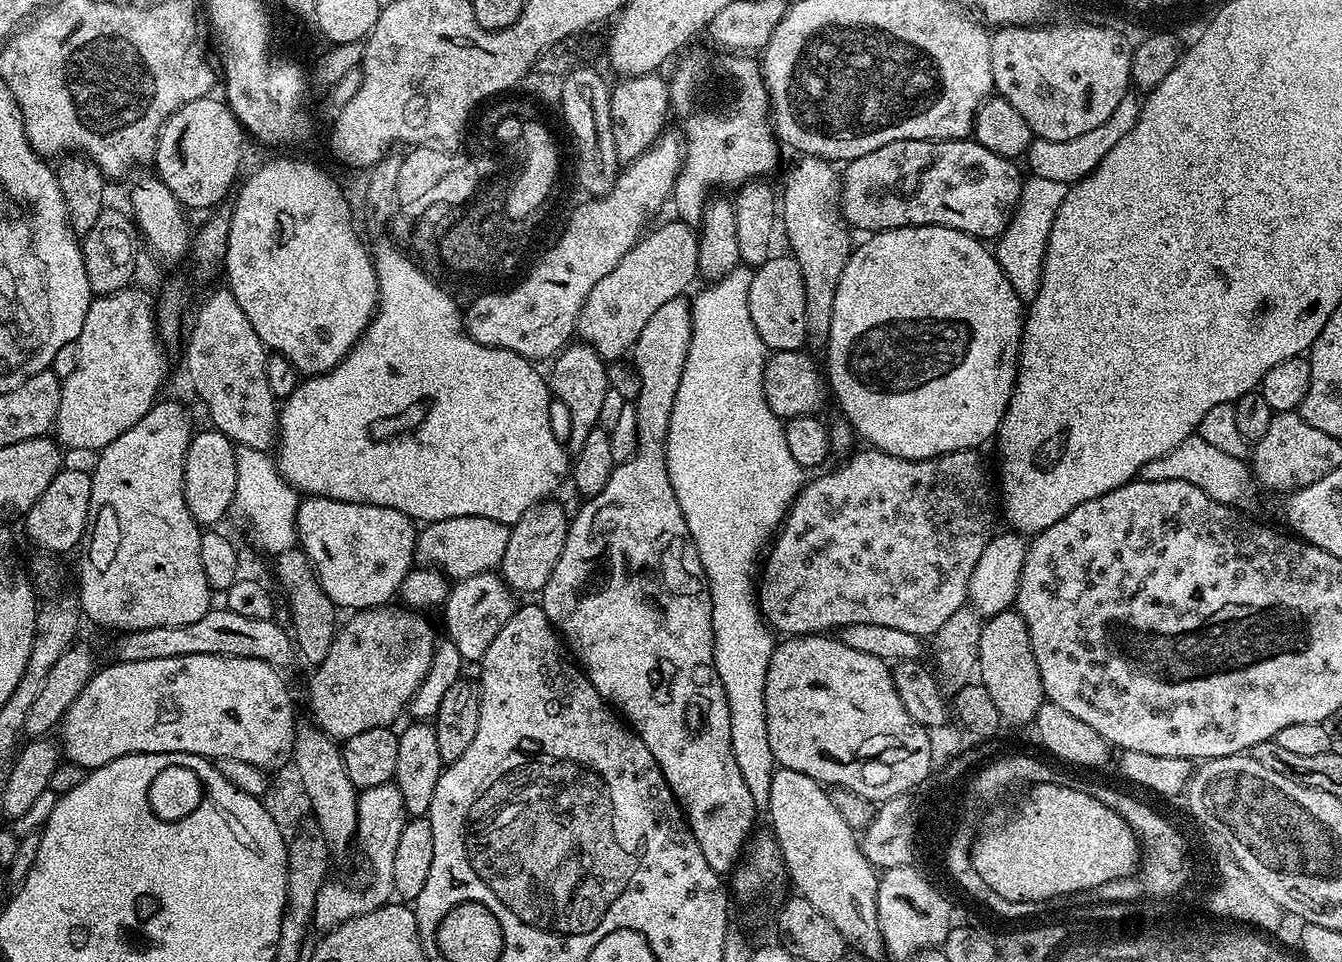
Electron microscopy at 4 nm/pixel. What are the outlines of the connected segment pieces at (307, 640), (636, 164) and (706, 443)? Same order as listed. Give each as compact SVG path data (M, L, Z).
M297 546L285 552L277 552L274 560L276 560L276 580L280 583L281 590L288 595L288 608L292 611L290 632L294 637L297 653L309 666L321 664L330 650L332 639L338 629L338 621L336 622L338 609L326 594L326 590L322 590L320 579L316 577L314 566L303 548Z
M671 130L665 131L656 139L647 150L638 157L637 160L627 161L623 165L622 171L617 175L616 184L609 190L605 196L598 196L595 198L585 199L585 204L580 204L572 213L567 213L566 219L563 221L563 228L561 230L561 238L559 239L559 247L552 251L551 255L547 256L540 267L532 269L531 273L520 280L520 285L515 292L511 292L509 287L505 287L503 292L498 296L488 296L488 299L481 299L478 304L469 303L463 309L462 315L464 318L464 329L470 334L470 338L474 338L474 342L482 342L482 346L494 346L502 350L510 350L519 356L525 356L527 360L533 362L547 361L549 358L555 357L573 339L574 333L578 328L578 321L580 319L580 311L586 302L586 298L590 294L590 290L594 290L594 286L598 286L598 282L602 282L602 278L606 278L606 274L610 274L610 270L614 270L614 266L618 266L618 262L622 262L622 258L636 245L637 240L640 239L642 233L645 231L644 223L659 210L665 203L669 203L672 195L672 187L676 185L676 179L680 173L680 165L684 162L684 150L682 147L682 140L679 135L676 136Z
M741 266L730 270L726 278L711 281L697 294L692 305L692 337L690 338L690 350L686 354L686 366L682 370L682 382L678 382L678 394L674 398L674 410L670 414L670 426L668 437L664 443L664 457L670 474L670 486L674 486L674 498L678 498L678 506L682 506L682 514L686 518L686 526L692 535L694 546L698 550L698 558L702 562L702 570L708 579L708 589L712 599L712 633L716 639L714 646L714 662L718 670L718 678L724 684L728 709L730 710L730 734L732 735L732 749L734 758L744 775L746 786L754 797L757 809L764 810L768 807L770 798L770 778L774 771L774 761L770 750L770 738L766 734L766 670L770 666L772 649L774 647L774 633L764 619L758 603L758 565L769 547L770 541L780 531L784 517L788 515L788 509L796 500L797 494L806 483L806 469L794 462L790 455L790 446L786 446L786 434L784 433L785 421L775 416L766 402L764 393L764 367L768 361L770 352L764 347L762 338L758 338L758 330L754 330L754 322L750 318L750 306L748 295L750 294L750 282L753 269Z

